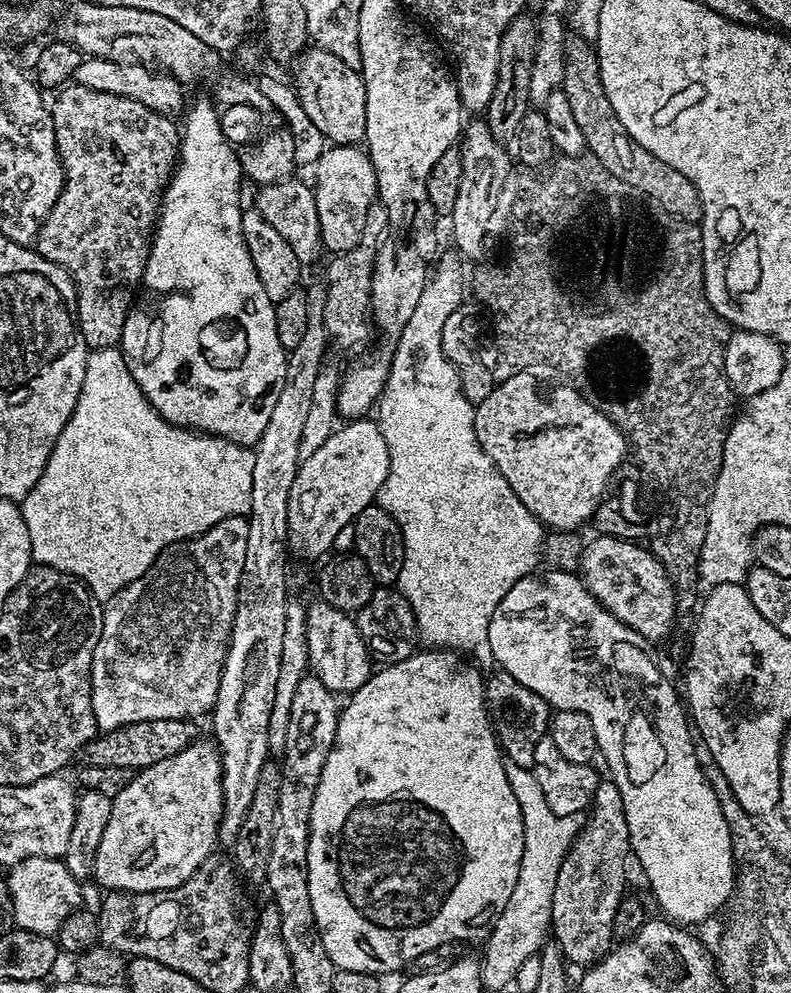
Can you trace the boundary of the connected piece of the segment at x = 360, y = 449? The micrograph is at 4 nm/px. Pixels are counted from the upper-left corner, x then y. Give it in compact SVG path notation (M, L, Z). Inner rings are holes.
M357 418L337 429L314 454L299 461L288 494L286 540L290 548L304 560L327 557L340 531L379 495L387 473L388 451L375 419Z

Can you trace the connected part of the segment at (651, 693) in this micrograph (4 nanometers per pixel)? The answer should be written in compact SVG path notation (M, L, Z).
M548 570L545 576L531 576L525 574L521 576L518 582L514 582L514 586L510 586L510 590L506 594L506 598L502 598L502 602L498 602L498 610L494 610L494 618L490 618L490 630L488 631L488 647L487 651L492 652L494 659L500 663L499 667L503 671L510 673L518 682L522 682L522 686L526 686L526 690L530 690L534 694L538 694L553 709L565 712L566 710L574 710L586 714L586 718L590 718L590 726L594 726L594 734L596 735L596 747L599 755L604 756L607 763L606 768L609 773L618 768L636 768L638 772L652 772L652 756L660 752L658 744L664 742L694 742L694 736L688 731L687 726L680 721L680 708L676 704L676 692L671 685L668 684L664 677L662 668L659 668L642 649L639 644L642 643L641 637L636 629L628 627L624 621L619 620L617 616L612 615L591 592L585 588L581 579L572 577L573 573L568 570Z

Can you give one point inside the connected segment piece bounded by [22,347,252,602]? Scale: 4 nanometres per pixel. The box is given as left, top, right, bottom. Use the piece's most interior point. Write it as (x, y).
(121, 484)

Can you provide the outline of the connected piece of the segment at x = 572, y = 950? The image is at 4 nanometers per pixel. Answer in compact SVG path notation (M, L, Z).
M594 820L590 824L590 829L586 828L577 835L571 851L564 860L552 899L551 935L556 935L566 959L573 960L576 964L584 964L583 966L598 965L613 947L614 910L618 910L626 894L624 884L619 879L620 872L612 864L599 828L599 822Z

